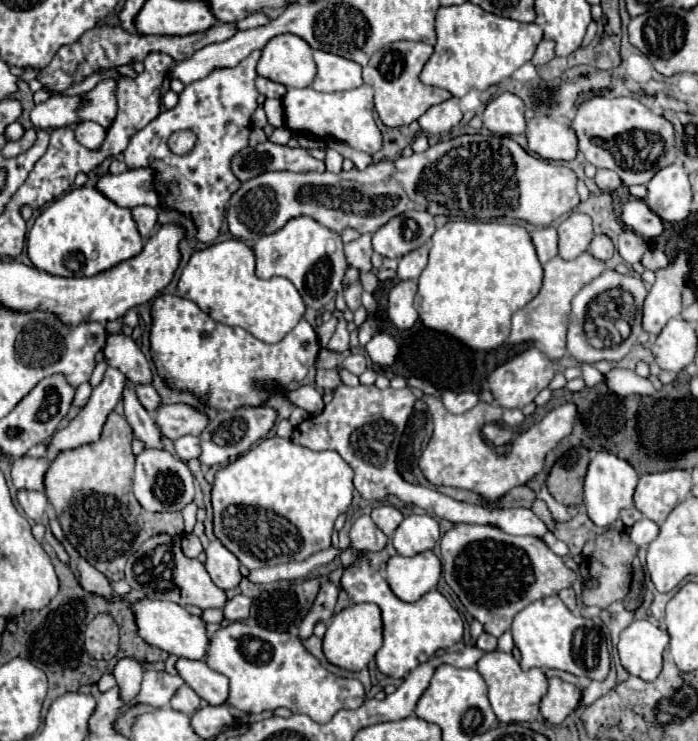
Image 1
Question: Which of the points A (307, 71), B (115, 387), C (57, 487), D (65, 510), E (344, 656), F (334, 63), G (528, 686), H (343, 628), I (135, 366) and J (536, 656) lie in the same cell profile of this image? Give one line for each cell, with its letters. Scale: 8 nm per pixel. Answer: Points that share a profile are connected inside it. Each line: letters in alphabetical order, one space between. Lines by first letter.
A
B
C D
E H
F
G
I
J

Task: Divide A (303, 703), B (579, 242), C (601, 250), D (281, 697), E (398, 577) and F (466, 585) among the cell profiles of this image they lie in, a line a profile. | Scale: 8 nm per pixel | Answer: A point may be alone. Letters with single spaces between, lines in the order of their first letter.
A D
B
C
E
F

